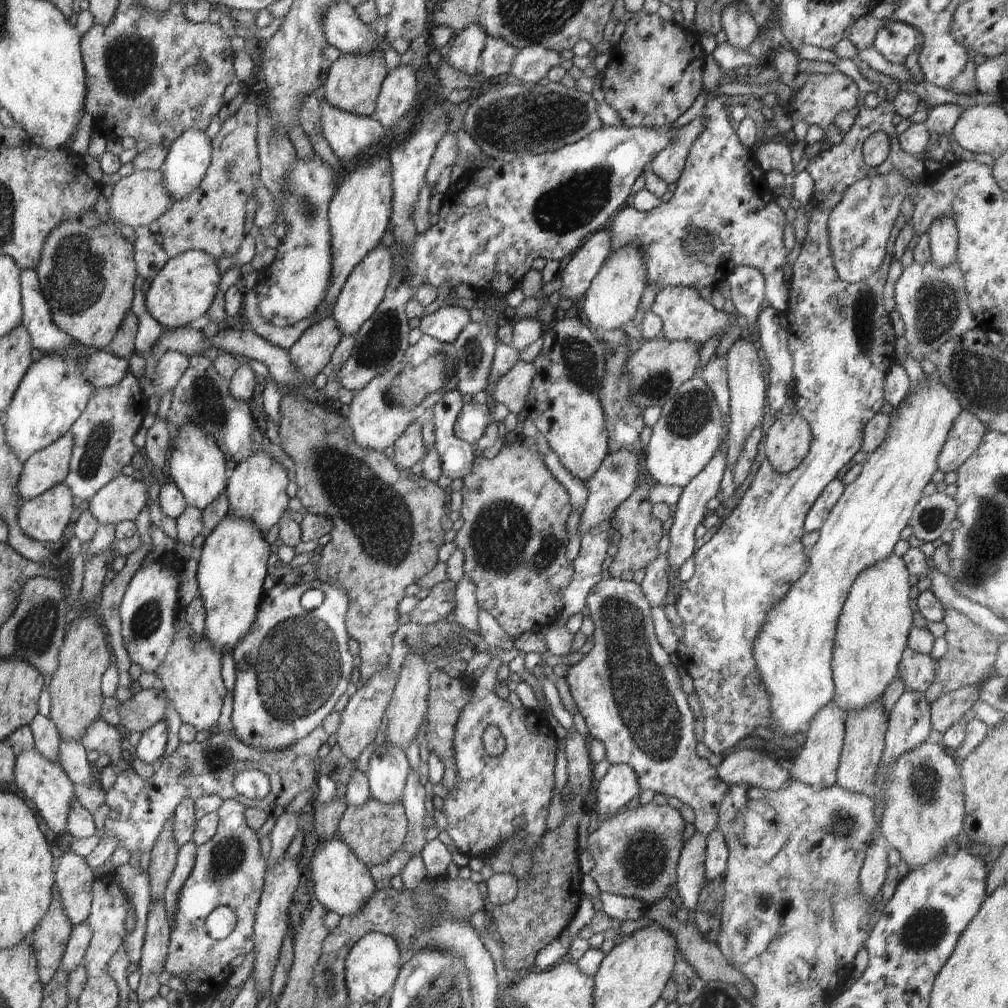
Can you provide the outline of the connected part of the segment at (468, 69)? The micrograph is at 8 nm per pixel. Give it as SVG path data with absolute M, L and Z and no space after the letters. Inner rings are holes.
M470 24L458 32L450 48L448 64L468 76L478 76L482 65L481 53L487 40L482 26Z

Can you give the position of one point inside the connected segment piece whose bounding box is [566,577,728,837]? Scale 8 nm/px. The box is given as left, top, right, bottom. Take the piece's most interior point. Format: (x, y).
(629, 693)

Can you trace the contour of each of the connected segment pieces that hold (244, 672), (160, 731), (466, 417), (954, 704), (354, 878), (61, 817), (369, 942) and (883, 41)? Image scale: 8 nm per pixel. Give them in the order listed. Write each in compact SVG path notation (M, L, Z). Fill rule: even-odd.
M318 580L298 586L275 584L271 590L264 591L252 628L232 652L236 665L232 732L238 740L258 750L280 752L322 727L323 720L334 712L340 696L346 693L354 669L354 657L348 648L351 638L346 627L349 602L346 588L334 588ZM310 589L319 589L325 596L324 602L312 611L304 610L300 604L302 594Z
M165 719L160 720L151 728L148 728L140 743L133 752L133 759L138 758L142 762L150 765L155 765L160 761L160 757L164 755L167 744L168 726Z
M490 403L486 405L465 404L454 424L455 436L470 445L482 438L492 420L490 406Z
M964 686L936 700L931 709L931 728L944 733L952 724L960 722L978 700L980 689L977 686Z
M338 836L319 844L312 856L310 870L316 899L327 911L335 912L340 917L360 914L366 900L372 898L372 894L376 892L376 884L372 880L370 869L356 859L350 848Z
M35 747L18 754L15 758L14 783L16 786L34 802L38 814L42 816L48 828L58 835L67 832L68 812L70 812L70 804L76 796L74 784L66 772L59 764L52 764L50 760L44 758Z
M375 931L366 934L356 942L346 958L345 982L349 1001L364 1006L385 997L386 992L394 987L401 966L398 945L389 935Z
M886 20L873 38L873 46L892 64L903 64L916 46L924 48L924 36L904 22Z

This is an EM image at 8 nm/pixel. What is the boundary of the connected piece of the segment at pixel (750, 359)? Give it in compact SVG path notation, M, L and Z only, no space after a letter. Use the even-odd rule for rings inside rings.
M736 340L726 355L727 384L729 387L729 428L727 439L727 467L734 470L740 454L744 450L748 434L762 425L764 408L766 406L766 383L761 374L760 365L763 363L761 352L754 342Z

